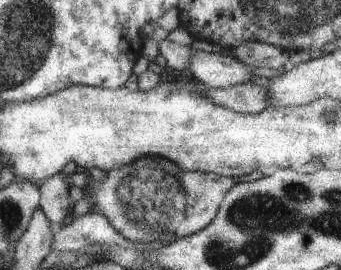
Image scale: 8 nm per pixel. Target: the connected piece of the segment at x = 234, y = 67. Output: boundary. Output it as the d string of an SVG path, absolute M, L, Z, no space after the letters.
M192 51L189 71L195 81L209 88L231 87L249 83L253 74L247 65L231 56L213 51Z

